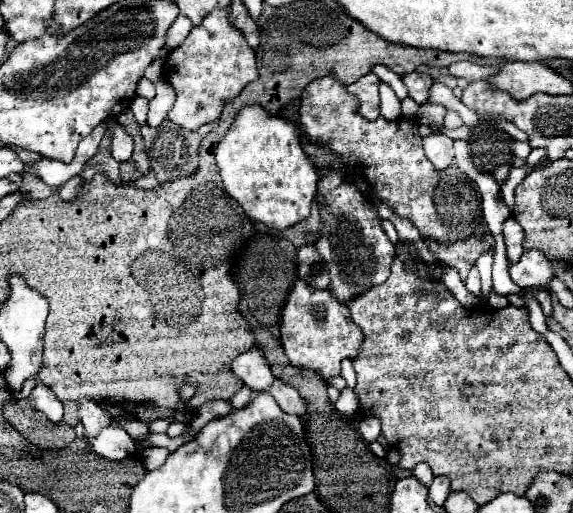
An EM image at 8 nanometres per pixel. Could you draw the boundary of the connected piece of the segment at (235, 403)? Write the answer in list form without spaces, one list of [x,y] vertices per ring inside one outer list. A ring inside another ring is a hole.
[[[242,387],[232,399],[230,399],[230,405],[232,405],[232,411],[236,411],[236,409],[242,409],[242,407],[246,407],[246,403],[250,401],[250,395],[252,395],[252,391],[250,389],[246,389],[246,387]]]

